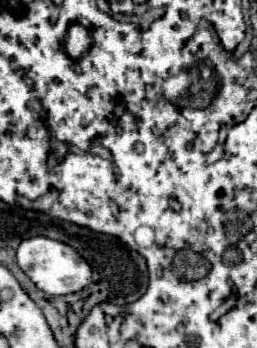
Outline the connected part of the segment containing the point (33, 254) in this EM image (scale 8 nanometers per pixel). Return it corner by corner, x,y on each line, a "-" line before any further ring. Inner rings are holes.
50,237
24,239
18,245
16,259
20,269
32,279
32,283
48,295
70,295
82,291
82,287
86,287
86,283
90,283
92,279
92,271
86,259
82,259
82,255
78,255
78,251
68,243
58,243

